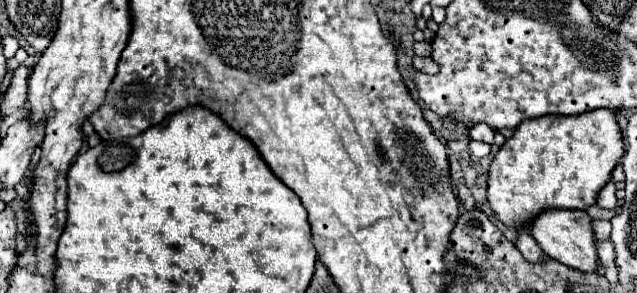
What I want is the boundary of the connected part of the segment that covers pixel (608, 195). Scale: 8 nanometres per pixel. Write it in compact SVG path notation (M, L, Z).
M610 181L602 191L600 191L600 197L598 197L598 203L600 207L604 209L614 209L618 205L618 197L616 197L616 187L614 187L614 181Z

